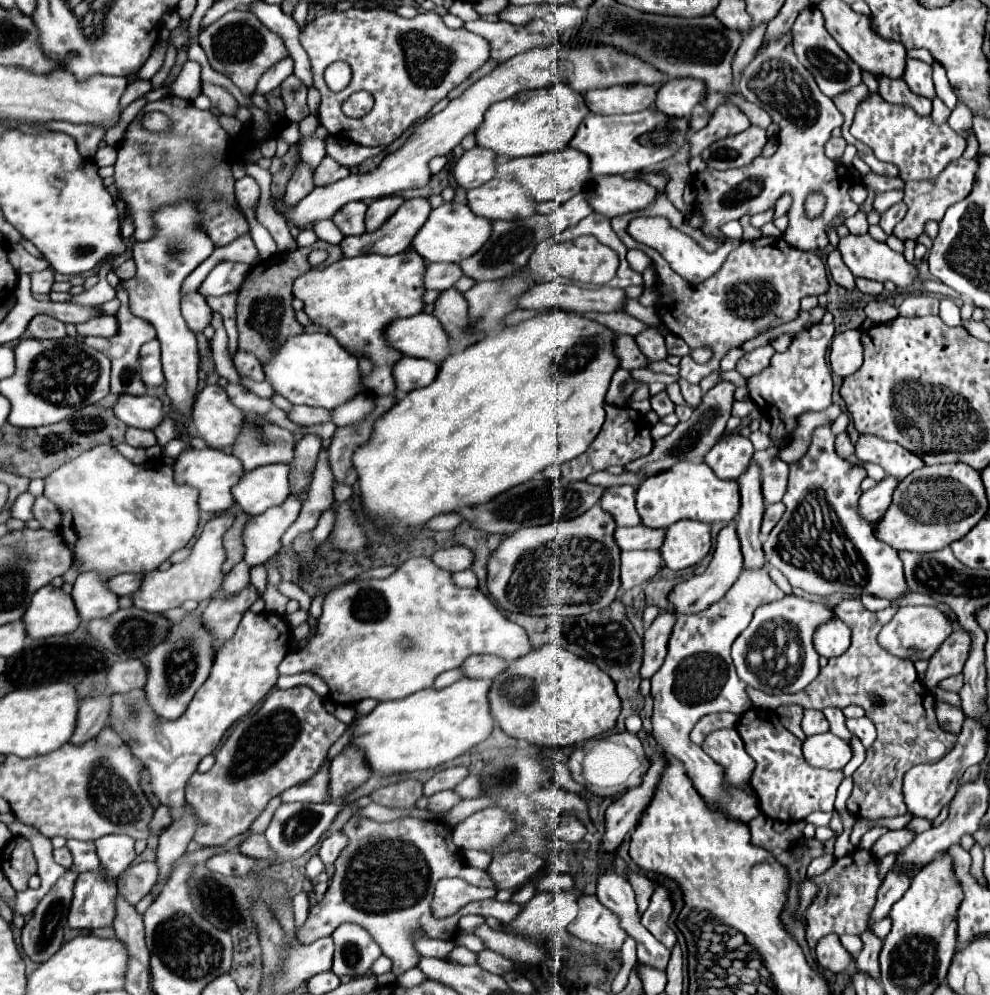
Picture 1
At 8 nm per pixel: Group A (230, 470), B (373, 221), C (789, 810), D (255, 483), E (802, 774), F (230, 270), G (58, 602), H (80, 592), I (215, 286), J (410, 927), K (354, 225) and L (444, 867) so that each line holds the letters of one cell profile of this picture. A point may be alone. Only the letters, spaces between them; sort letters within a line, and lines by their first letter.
A
B
C E
D
F I
G
H
J L
K

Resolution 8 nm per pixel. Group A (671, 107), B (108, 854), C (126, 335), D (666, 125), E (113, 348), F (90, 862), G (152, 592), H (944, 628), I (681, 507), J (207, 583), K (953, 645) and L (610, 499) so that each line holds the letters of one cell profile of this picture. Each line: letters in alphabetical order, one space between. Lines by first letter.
A
B
C E
D
F
G J
H
I
K
L

